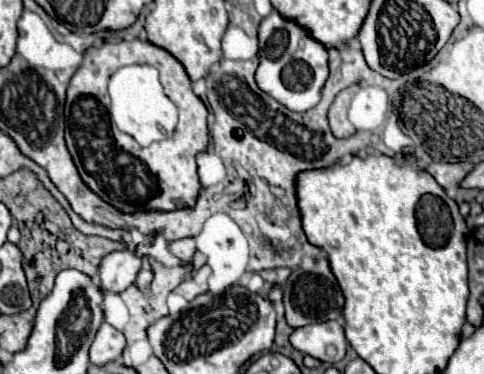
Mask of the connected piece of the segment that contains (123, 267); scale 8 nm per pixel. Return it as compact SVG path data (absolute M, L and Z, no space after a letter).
M114 251L108 253L98 267L98 281L100 289L104 293L122 293L126 291L134 281L136 273L140 269L140 257L136 251Z

